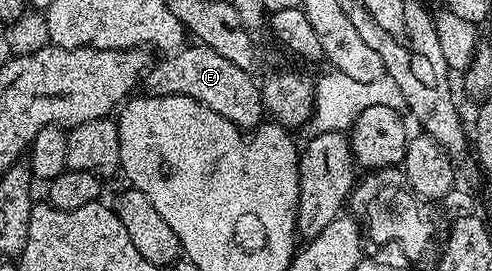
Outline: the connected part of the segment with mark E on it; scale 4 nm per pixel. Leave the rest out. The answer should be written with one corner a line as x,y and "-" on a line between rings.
188,43
161,57
164,58
157,65
155,62
148,72
143,74
142,89
145,94
154,97
162,95
193,97
198,103
210,107
210,111
226,118
235,115
234,106
239,106
241,102
246,105
253,105
256,102
256,92
259,88
258,81
252,78
253,74
238,67
238,63
230,63
230,59
218,55
218,51
210,47

